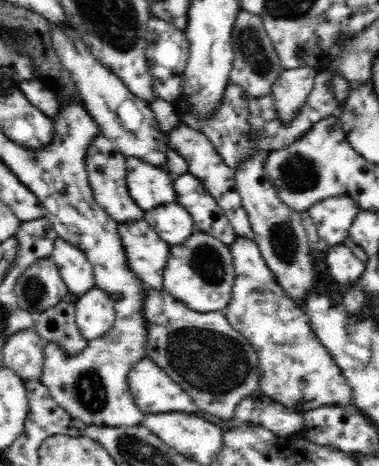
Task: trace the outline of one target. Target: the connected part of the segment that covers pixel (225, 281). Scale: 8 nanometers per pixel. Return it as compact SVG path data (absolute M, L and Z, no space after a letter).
M195 231L182 244L172 245L162 272L163 289L194 312L224 312L231 302L236 278L229 245L206 233Z

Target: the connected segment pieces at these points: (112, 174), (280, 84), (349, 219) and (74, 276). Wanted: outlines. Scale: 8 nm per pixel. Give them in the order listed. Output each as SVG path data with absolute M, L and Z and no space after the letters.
M104 135L94 136L86 148L86 172L90 181L95 201L117 222L140 220L144 211L136 205L128 192L126 184L126 157L118 150L116 143Z
M300 67L284 69L280 73L271 92L277 115L283 122L290 122L296 116L296 110L306 102L318 71L312 67Z
M342 195L321 200L307 211L323 246L334 246L349 238L349 228L361 210L356 201Z
M60 237L54 243L51 259L71 294L82 296L95 288L93 268L87 256Z

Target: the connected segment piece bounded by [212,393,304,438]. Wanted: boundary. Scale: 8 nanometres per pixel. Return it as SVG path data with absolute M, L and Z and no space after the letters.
M261 393L253 394L237 404L236 416L232 420L212 422L223 431L244 425L260 425L282 438L289 438L304 428L304 416L283 404L267 398Z

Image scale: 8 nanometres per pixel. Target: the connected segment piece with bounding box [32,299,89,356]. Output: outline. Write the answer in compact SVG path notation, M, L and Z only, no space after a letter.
M68 299L32 316L36 332L44 340L59 344L68 356L78 355L89 343L80 336L75 322L75 304Z

